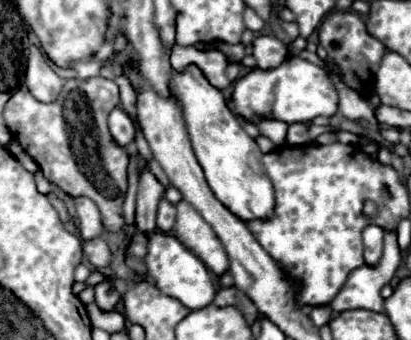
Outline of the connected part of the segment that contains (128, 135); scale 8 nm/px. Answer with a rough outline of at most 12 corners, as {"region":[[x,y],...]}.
{"region":[[125,110],[109,114],[109,132],[119,146],[135,138],[135,126]]}

